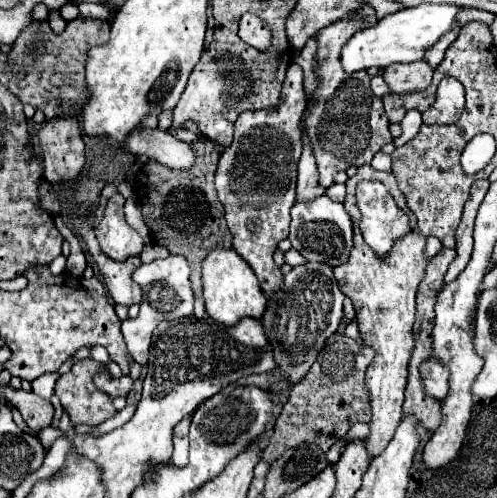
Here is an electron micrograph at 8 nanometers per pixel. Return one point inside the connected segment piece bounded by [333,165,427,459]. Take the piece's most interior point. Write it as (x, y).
(383, 291)

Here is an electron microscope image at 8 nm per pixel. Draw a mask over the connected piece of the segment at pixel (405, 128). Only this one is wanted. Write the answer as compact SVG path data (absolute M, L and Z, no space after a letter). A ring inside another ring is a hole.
M418 110L408 111L401 121L402 133L398 138L393 139L395 147L401 147L413 139L422 125L422 114Z

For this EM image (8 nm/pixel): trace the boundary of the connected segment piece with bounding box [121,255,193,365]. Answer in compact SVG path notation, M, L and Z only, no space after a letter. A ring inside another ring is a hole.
M171 255L167 259L155 259L147 265L143 263L133 273L133 279L143 289L141 311L139 311L137 319L125 319L121 323L121 331L123 331L123 337L125 337L125 343L127 343L131 357L143 365L147 361L151 333L157 327L157 323L163 319L187 317L193 313L193 291L191 291L191 283L189 283L189 263L181 255Z

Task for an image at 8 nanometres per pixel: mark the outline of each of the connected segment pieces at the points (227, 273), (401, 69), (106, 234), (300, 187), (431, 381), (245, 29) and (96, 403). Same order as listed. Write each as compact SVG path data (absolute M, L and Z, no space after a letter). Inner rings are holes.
M231 247L211 249L203 259L203 301L207 313L223 325L235 325L241 317L261 319L267 305L267 297L263 295L253 269Z
M415 61L413 65L389 65L389 69L383 71L383 79L395 95L425 91L431 85L431 77L433 71L425 61Z
M115 193L105 207L101 223L95 227L95 237L101 245L101 251L113 261L125 261L133 255L139 255L143 249L143 239L133 231L123 217L123 195Z
M303 141L303 155L299 159L299 179L297 179L297 201L311 201L325 193L325 187L319 185L317 165L309 149L309 141Z
M431 357L431 359L423 361L419 371L421 371L425 393L429 397L441 401L449 391L449 369L445 369L439 361L433 361L433 357Z
M245 13L239 21L239 37L258 50L264 50L270 45L272 35L269 27L257 17L257 15L251 15L251 13ZM267 42L268 44L263 44ZM262 44L265 46L265 49L261 49Z
M91 359L77 361L55 387L55 393L73 425L101 425L115 415L113 401L93 385L93 375L99 369L103 369L103 363Z

